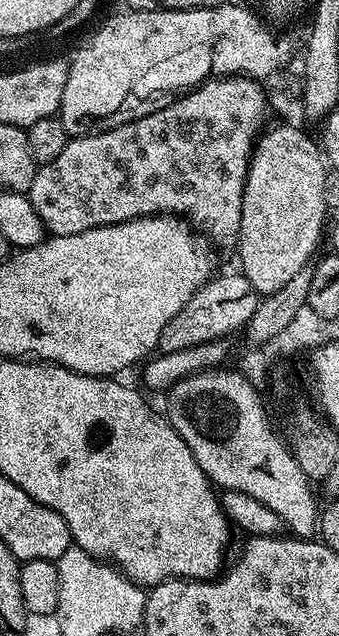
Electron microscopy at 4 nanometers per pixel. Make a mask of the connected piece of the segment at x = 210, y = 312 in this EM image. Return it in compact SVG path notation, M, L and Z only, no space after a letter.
M234 272L223 273L220 277L219 274L212 276L210 281L195 292L193 299L189 299L189 303L185 303L185 307L173 315L169 327L161 331L159 353L185 351L185 347L197 347L197 343L227 339L232 336L230 333L235 333L238 329L240 332L247 326L249 319L253 319L253 311L257 311L261 294L255 290L253 283L249 283L249 279L243 277L242 272Z

